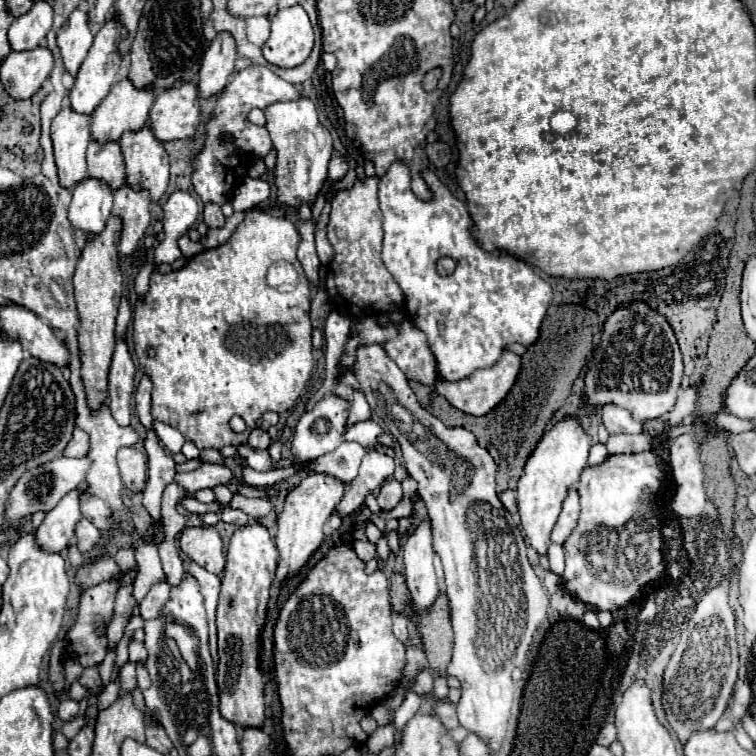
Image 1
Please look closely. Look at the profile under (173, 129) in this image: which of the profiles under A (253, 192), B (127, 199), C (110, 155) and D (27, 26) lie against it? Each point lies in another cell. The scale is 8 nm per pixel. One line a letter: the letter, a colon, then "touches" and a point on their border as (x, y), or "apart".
A: apart
B: apart
C: apart
D: apart

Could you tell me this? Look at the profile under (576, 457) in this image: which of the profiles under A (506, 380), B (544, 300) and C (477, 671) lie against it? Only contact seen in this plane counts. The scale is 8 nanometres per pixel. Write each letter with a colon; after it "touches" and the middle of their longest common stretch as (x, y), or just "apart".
A: apart
B: apart
C: touches (521, 531)

